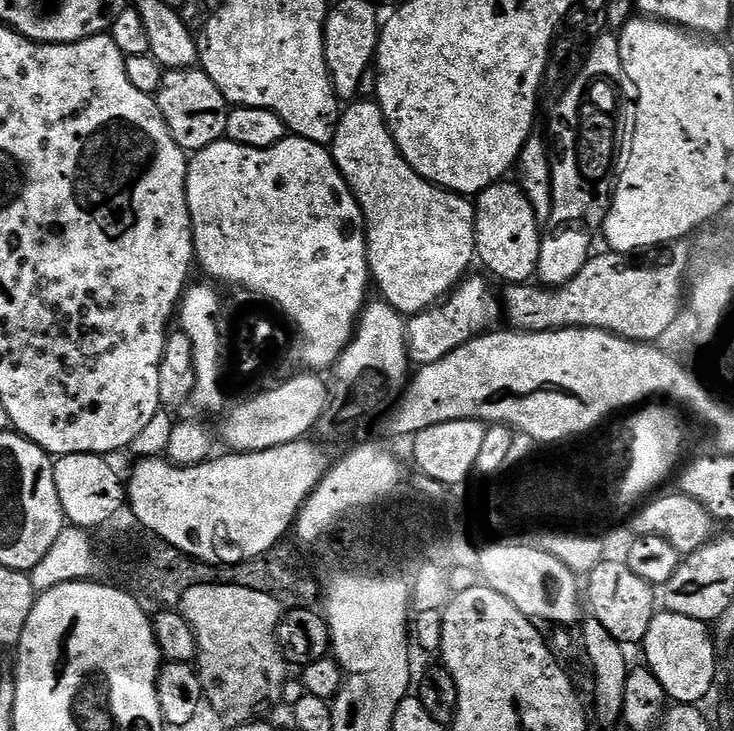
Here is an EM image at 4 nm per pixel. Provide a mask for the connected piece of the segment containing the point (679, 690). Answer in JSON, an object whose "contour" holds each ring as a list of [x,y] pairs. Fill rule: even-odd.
{"contour":[[[667,610],[652,616],[642,645],[645,665],[655,673],[667,697],[679,704],[696,704],[716,684],[715,637],[711,627],[700,619]]]}

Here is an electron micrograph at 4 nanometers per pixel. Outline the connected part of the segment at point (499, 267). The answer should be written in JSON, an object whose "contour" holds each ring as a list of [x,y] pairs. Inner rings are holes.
{"contour":[[[497,182],[475,197],[474,207],[476,260],[484,263],[483,271],[493,272],[498,279],[508,284],[531,281],[536,276],[536,268],[542,262],[540,256],[542,226],[536,220],[528,195],[515,182]]]}

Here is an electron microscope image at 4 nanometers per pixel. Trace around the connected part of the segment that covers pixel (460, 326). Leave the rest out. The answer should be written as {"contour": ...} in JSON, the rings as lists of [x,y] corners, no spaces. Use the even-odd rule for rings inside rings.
{"contour":[[[469,275],[461,280],[439,304],[427,308],[424,312],[418,312],[415,316],[407,317],[408,358],[413,365],[423,366],[438,362],[446,358],[446,354],[458,350],[458,346],[470,342],[475,336],[487,333],[499,325],[496,323],[502,320],[501,301],[497,293],[495,296],[488,289],[487,282],[483,280],[485,277],[480,276]]]}

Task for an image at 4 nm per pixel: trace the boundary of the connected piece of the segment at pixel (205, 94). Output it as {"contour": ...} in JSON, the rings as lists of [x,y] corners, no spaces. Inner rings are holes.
{"contour":[[[199,67],[165,71],[154,99],[174,142],[183,148],[185,153],[198,153],[206,146],[225,139],[224,131],[230,105],[222,90],[218,90],[218,86],[214,86],[212,79]]]}

